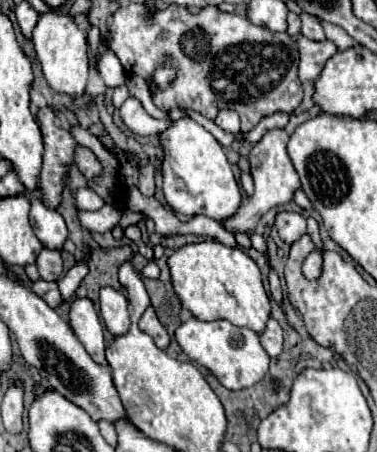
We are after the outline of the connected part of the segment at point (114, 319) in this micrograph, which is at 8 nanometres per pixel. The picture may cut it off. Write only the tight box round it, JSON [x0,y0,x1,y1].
[99,287,129,337]

